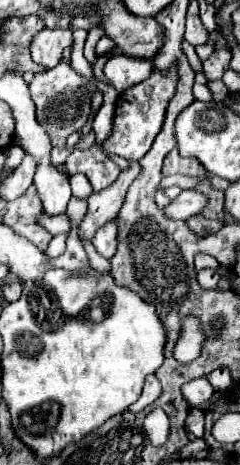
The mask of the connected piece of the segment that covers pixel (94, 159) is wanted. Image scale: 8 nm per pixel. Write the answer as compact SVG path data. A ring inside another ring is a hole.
M96 144L88 152L78 152L78 150L72 152L66 160L66 168L68 174L82 172L90 180L92 192L104 190L120 174L120 168L106 154L102 154L102 150Z

